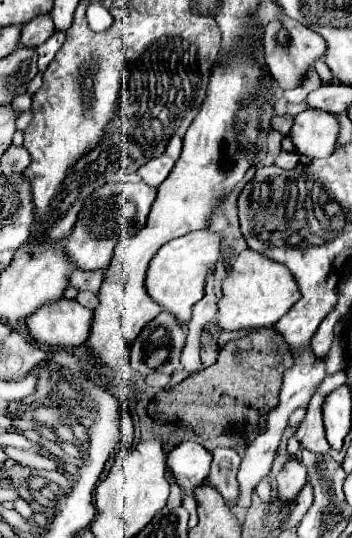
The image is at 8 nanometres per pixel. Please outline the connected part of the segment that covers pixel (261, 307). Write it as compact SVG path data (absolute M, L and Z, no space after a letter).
M244 249L232 261L226 279L222 281L222 299L218 301L216 321L226 331L238 331L246 327L272 327L280 319L280 315L286 315L290 311L296 299L300 299L298 285L284 265L252 249Z

